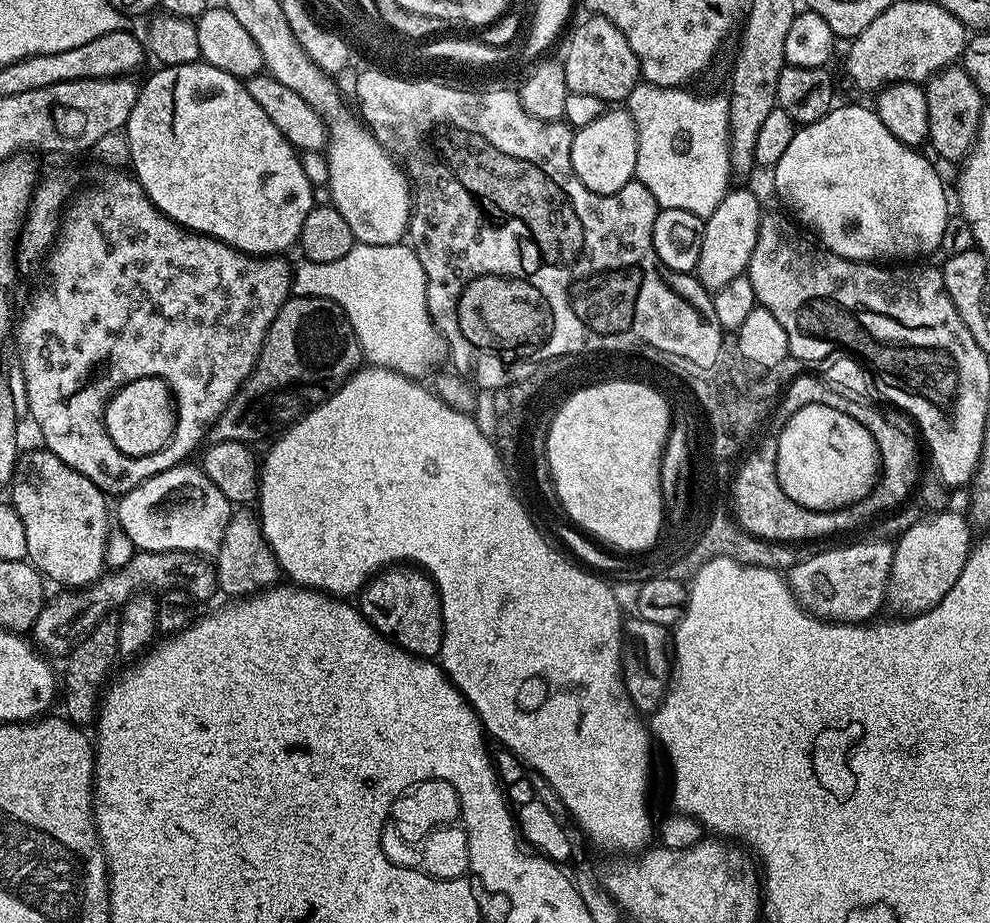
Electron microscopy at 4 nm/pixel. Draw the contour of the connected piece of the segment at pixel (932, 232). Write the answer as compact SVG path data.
M848 104L845 108L836 106L833 107L831 112L827 112L818 122L797 127L794 138L790 138L790 146L786 149L786 154L782 154L782 158L778 158L771 176L772 184L776 187L777 198L793 212L791 215L794 217L795 223L797 225L805 224L809 228L807 231L827 251L838 254L842 258L846 258L847 260L863 260L865 262L888 262L884 260L912 262L915 261L912 260L915 256L928 256L931 252L934 252L934 254L940 252L942 234L946 230L946 222L950 215L950 209L948 209L948 192L944 189L944 180L936 173L935 166L920 153L920 150L898 142L898 138L894 134L890 134L890 130L886 126L882 126L882 118L879 111L872 109L871 112L870 109L863 108L860 104Z

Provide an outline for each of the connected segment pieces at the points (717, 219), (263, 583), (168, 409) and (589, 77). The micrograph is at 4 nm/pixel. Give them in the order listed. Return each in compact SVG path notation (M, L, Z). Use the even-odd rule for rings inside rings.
M733 187L722 202L718 202L718 210L704 220L702 254L698 254L695 275L705 288L721 288L726 286L726 282L734 282L734 278L747 273L750 254L754 254L754 246L758 242L761 215L759 198L748 188Z
M233 511L230 522L226 526L226 534L222 546L214 557L216 582L221 593L232 596L228 598L252 598L258 592L266 592L269 588L277 587L282 573L276 555L264 540L264 531L255 511Z
M156 376L134 379L116 390L104 408L104 429L115 448L130 457L146 457L165 447L175 428L168 384Z
M595 14L585 17L572 33L567 33L568 49L562 55L562 63L568 91L573 96L591 94L605 102L627 101L630 90L634 90L634 86L642 80L638 58L634 50L630 50L630 42L626 42L622 30L614 26L614 22Z

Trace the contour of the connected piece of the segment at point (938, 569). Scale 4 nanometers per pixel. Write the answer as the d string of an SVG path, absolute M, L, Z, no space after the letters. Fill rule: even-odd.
M940 510L900 533L892 555L890 596L908 608L904 610L912 614L928 611L940 604L950 586L958 582L958 574L968 566L968 556L974 547L973 525L969 517L964 516Z

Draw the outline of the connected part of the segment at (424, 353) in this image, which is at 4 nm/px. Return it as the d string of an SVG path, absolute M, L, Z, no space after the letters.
M357 243L338 262L314 262L301 259L300 265L292 268L292 296L317 296L334 302L343 308L350 326L360 343L363 359L369 365L390 368L404 376L423 377L428 363L432 360L432 351L438 344L436 325L428 313L426 298L426 274L418 254L407 243L398 244L361 244Z

